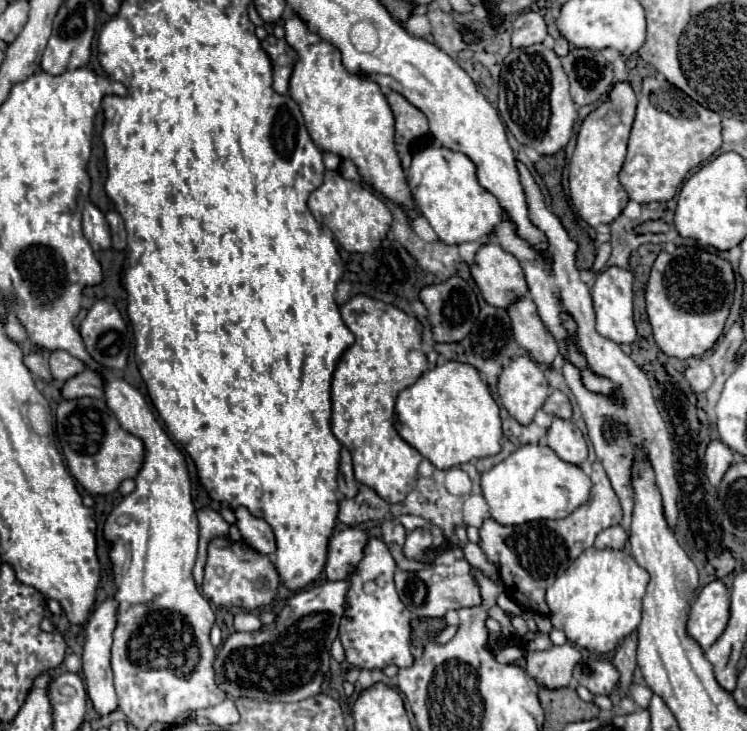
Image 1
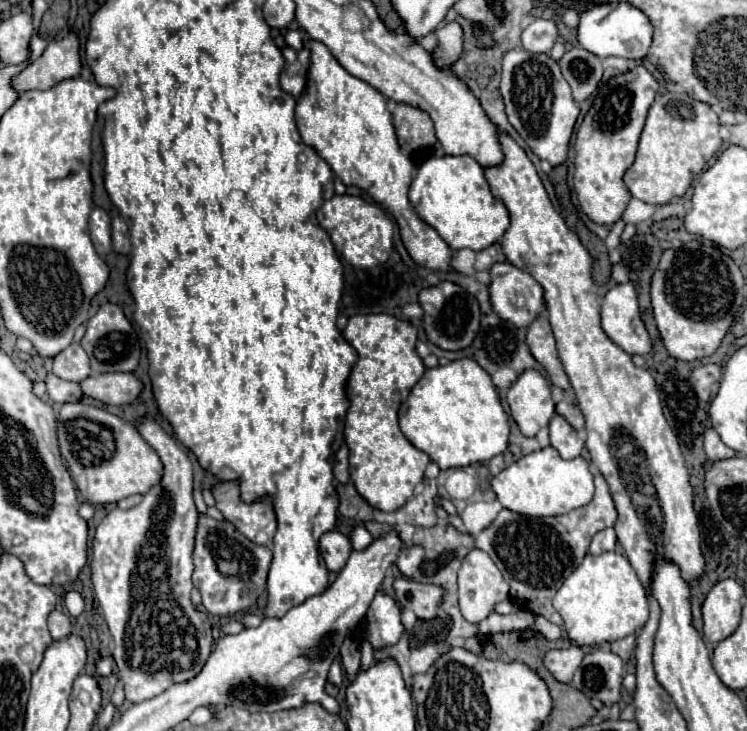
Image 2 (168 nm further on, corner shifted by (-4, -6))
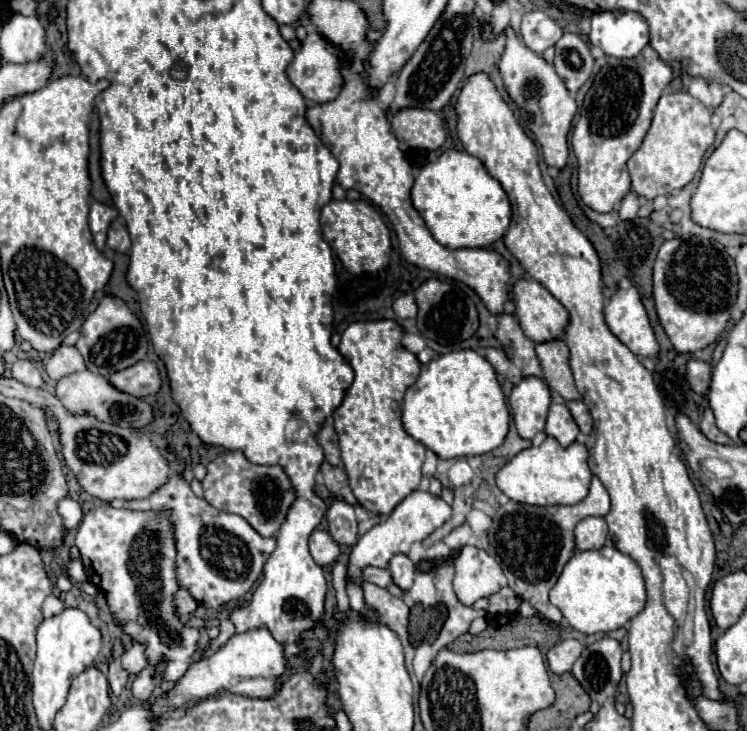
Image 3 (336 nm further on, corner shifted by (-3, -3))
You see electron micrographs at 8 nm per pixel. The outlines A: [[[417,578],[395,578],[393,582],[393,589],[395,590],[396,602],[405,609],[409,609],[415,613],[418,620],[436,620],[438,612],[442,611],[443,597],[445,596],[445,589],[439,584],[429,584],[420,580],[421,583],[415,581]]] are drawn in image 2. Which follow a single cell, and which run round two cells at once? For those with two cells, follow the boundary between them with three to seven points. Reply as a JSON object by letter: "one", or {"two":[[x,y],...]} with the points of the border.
{"A":"one"}

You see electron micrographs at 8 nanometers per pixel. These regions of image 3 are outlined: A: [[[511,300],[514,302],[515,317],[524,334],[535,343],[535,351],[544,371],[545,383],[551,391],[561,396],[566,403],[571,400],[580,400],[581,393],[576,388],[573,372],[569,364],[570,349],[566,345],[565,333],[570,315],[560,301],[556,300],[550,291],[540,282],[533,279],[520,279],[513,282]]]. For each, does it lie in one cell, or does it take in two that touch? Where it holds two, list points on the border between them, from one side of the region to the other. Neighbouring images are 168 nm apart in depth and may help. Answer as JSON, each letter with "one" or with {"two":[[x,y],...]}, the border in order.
{"A":{"two":[[563,340],[561,338],[552,339],[535,345]]}}

